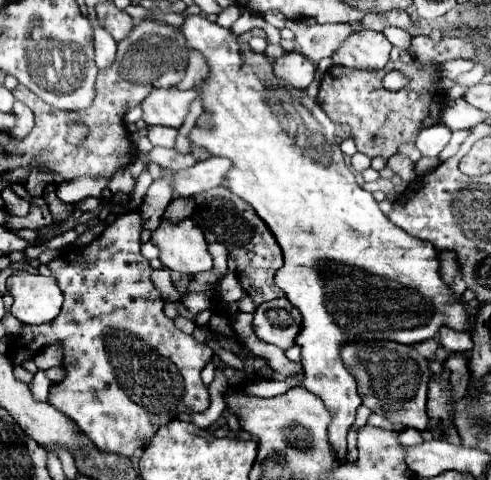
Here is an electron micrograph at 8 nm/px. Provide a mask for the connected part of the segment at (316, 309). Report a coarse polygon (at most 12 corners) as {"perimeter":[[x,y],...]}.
{"perimeter":[[187,16],[225,186],[277,238],[303,386],[347,460],[345,342],[469,330],[335,122],[231,28]]}

